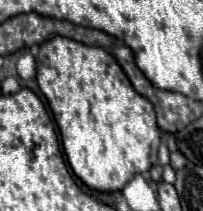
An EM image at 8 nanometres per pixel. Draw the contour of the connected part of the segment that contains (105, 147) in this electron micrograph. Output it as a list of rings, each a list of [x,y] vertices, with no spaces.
[[[54,35],[40,45],[36,55],[38,75],[36,81],[40,91],[48,99],[52,115],[62,135],[62,145],[72,171],[92,189],[98,191],[118,191],[134,175],[146,173],[150,169],[150,145],[160,139],[160,129],[156,123],[156,113],[152,103],[136,93],[126,73],[118,65],[116,57],[102,47],[90,47],[74,39]]]

